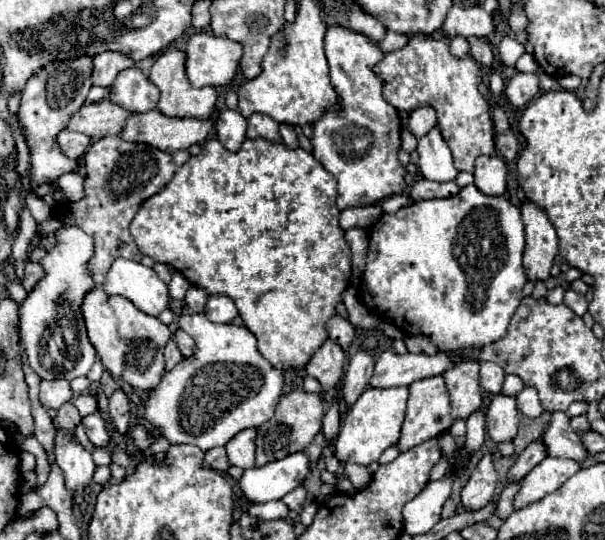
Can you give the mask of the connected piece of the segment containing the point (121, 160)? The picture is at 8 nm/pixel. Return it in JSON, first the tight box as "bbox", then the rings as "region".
{"bbox":[54,137,190,285],"region":[[[100,137],[98,141],[94,141],[88,151],[84,153],[84,167],[86,167],[86,179],[84,179],[84,197],[76,203],[60,203],[58,207],[54,207],[54,215],[60,217],[64,227],[80,227],[82,231],[86,231],[86,235],[90,235],[94,239],[94,259],[90,259],[90,275],[94,279],[96,285],[104,285],[106,281],[106,273],[110,271],[110,265],[114,259],[124,257],[124,259],[134,259],[140,261],[142,255],[136,249],[136,243],[128,231],[130,221],[134,219],[134,215],[138,213],[140,205],[150,199],[152,195],[156,195],[174,175],[176,171],[190,159],[188,151],[174,151],[174,153],[164,153],[158,151],[154,147],[146,147],[142,143],[126,143],[120,137]]]}

